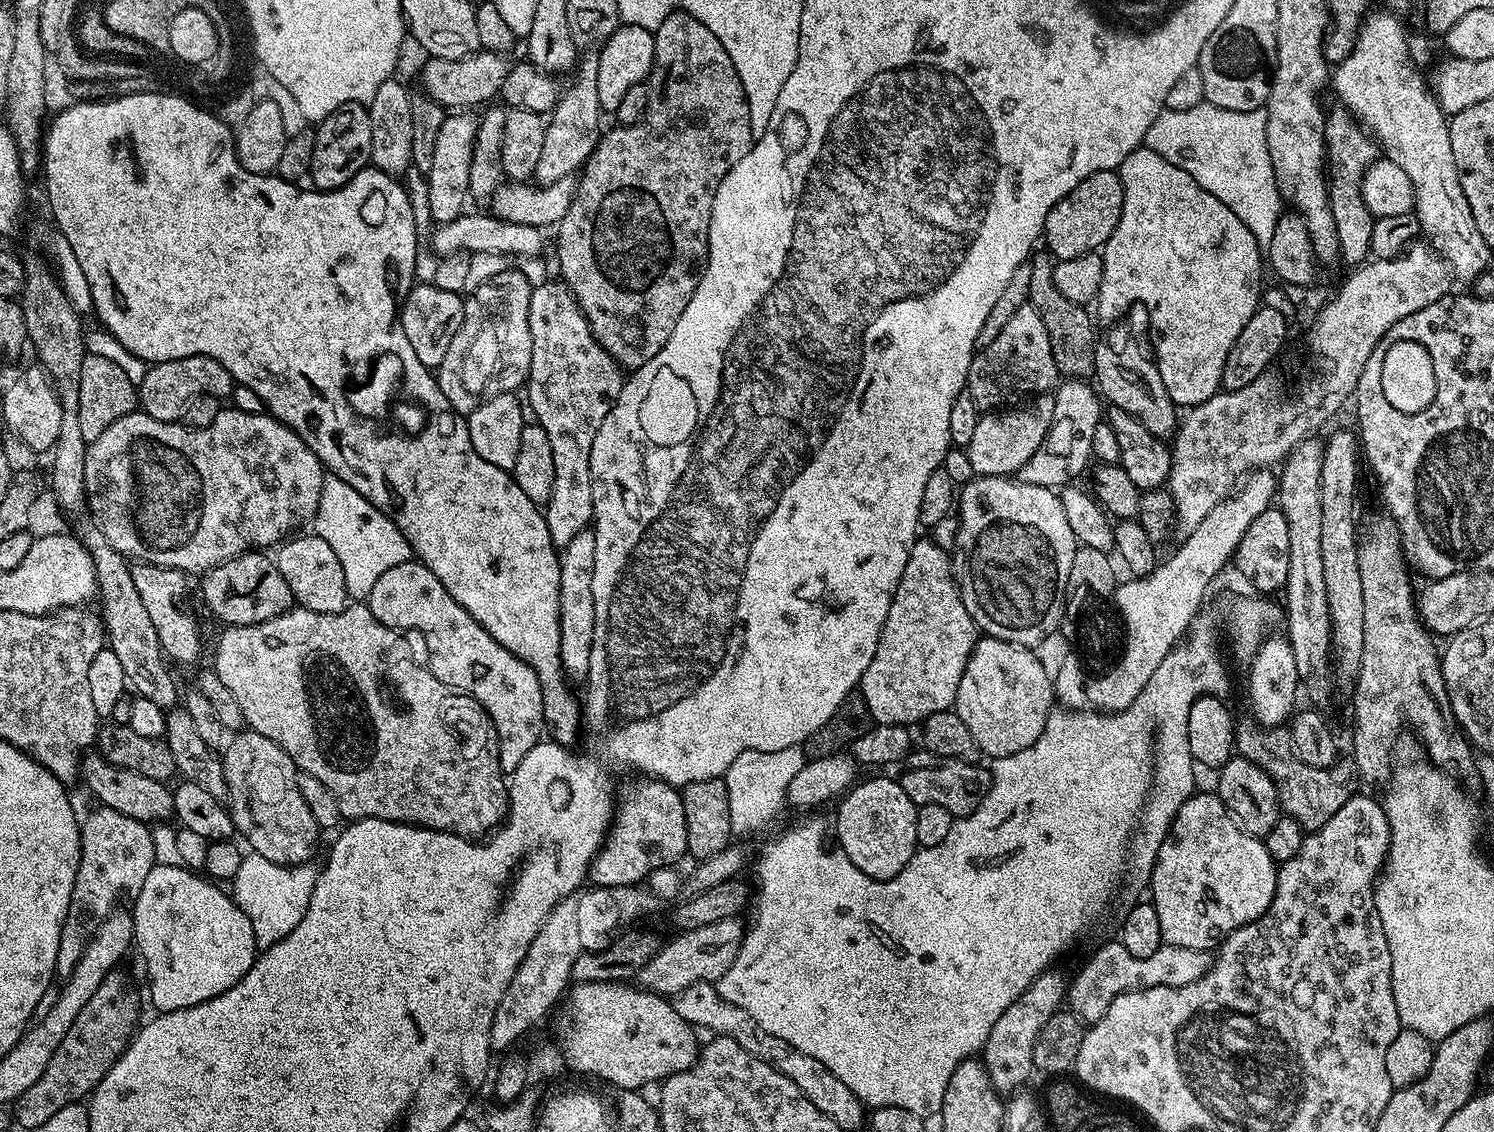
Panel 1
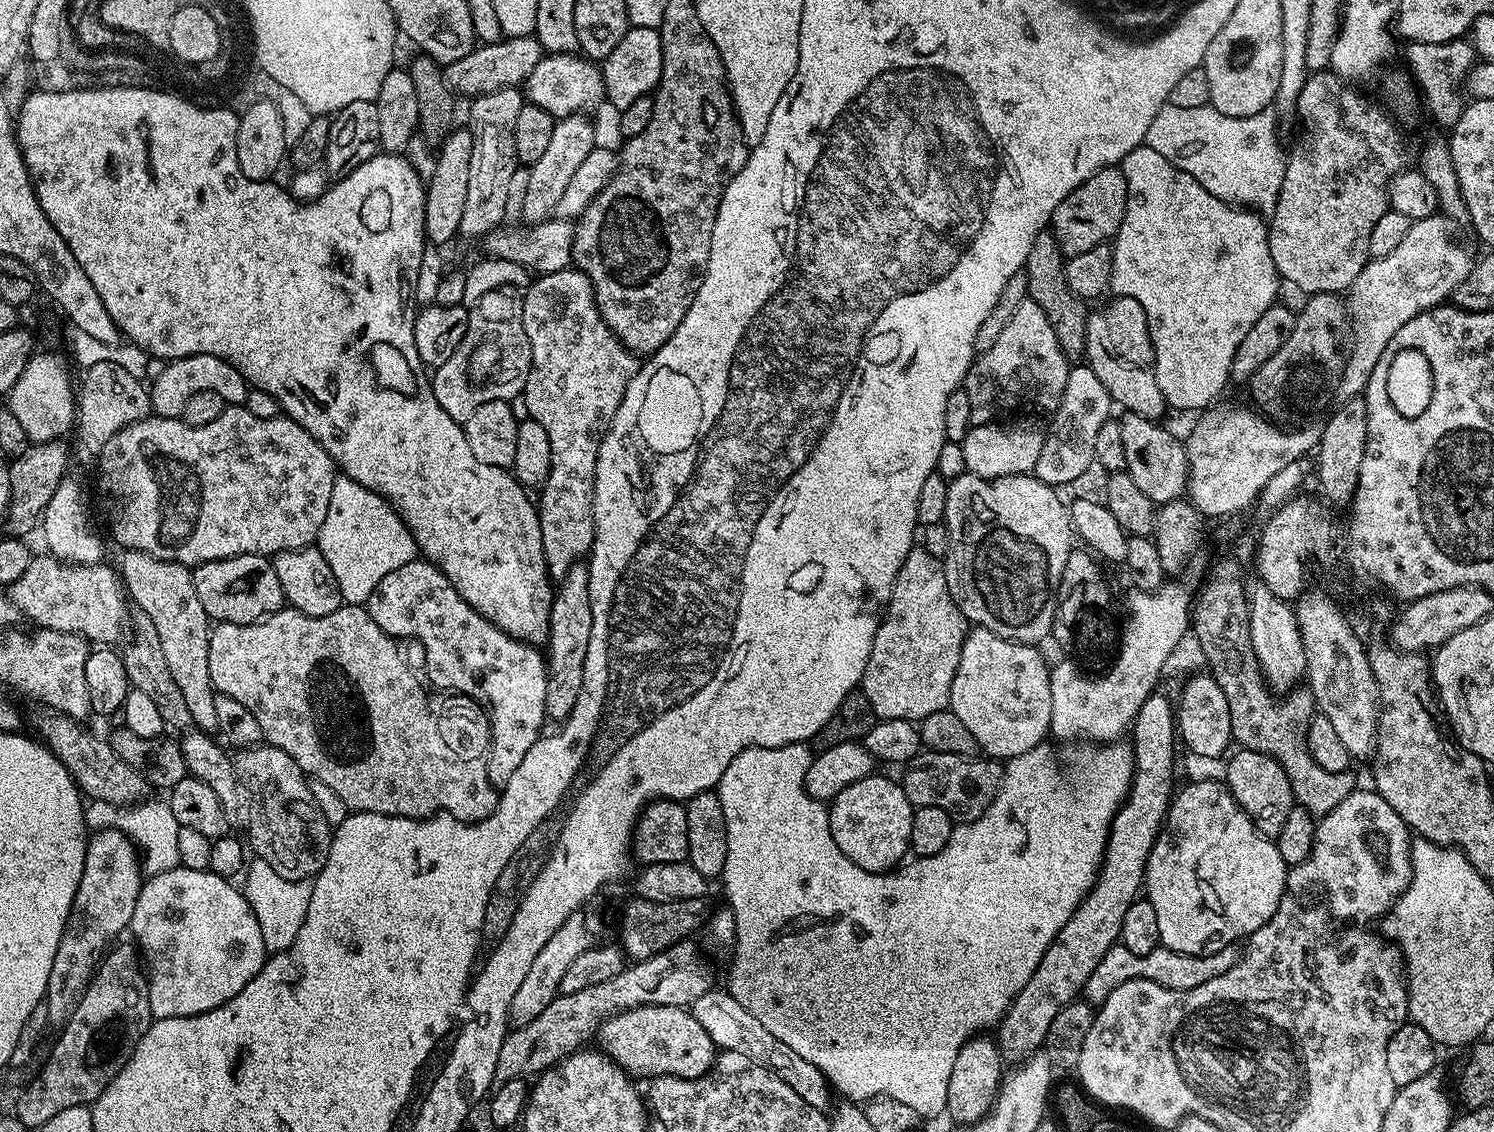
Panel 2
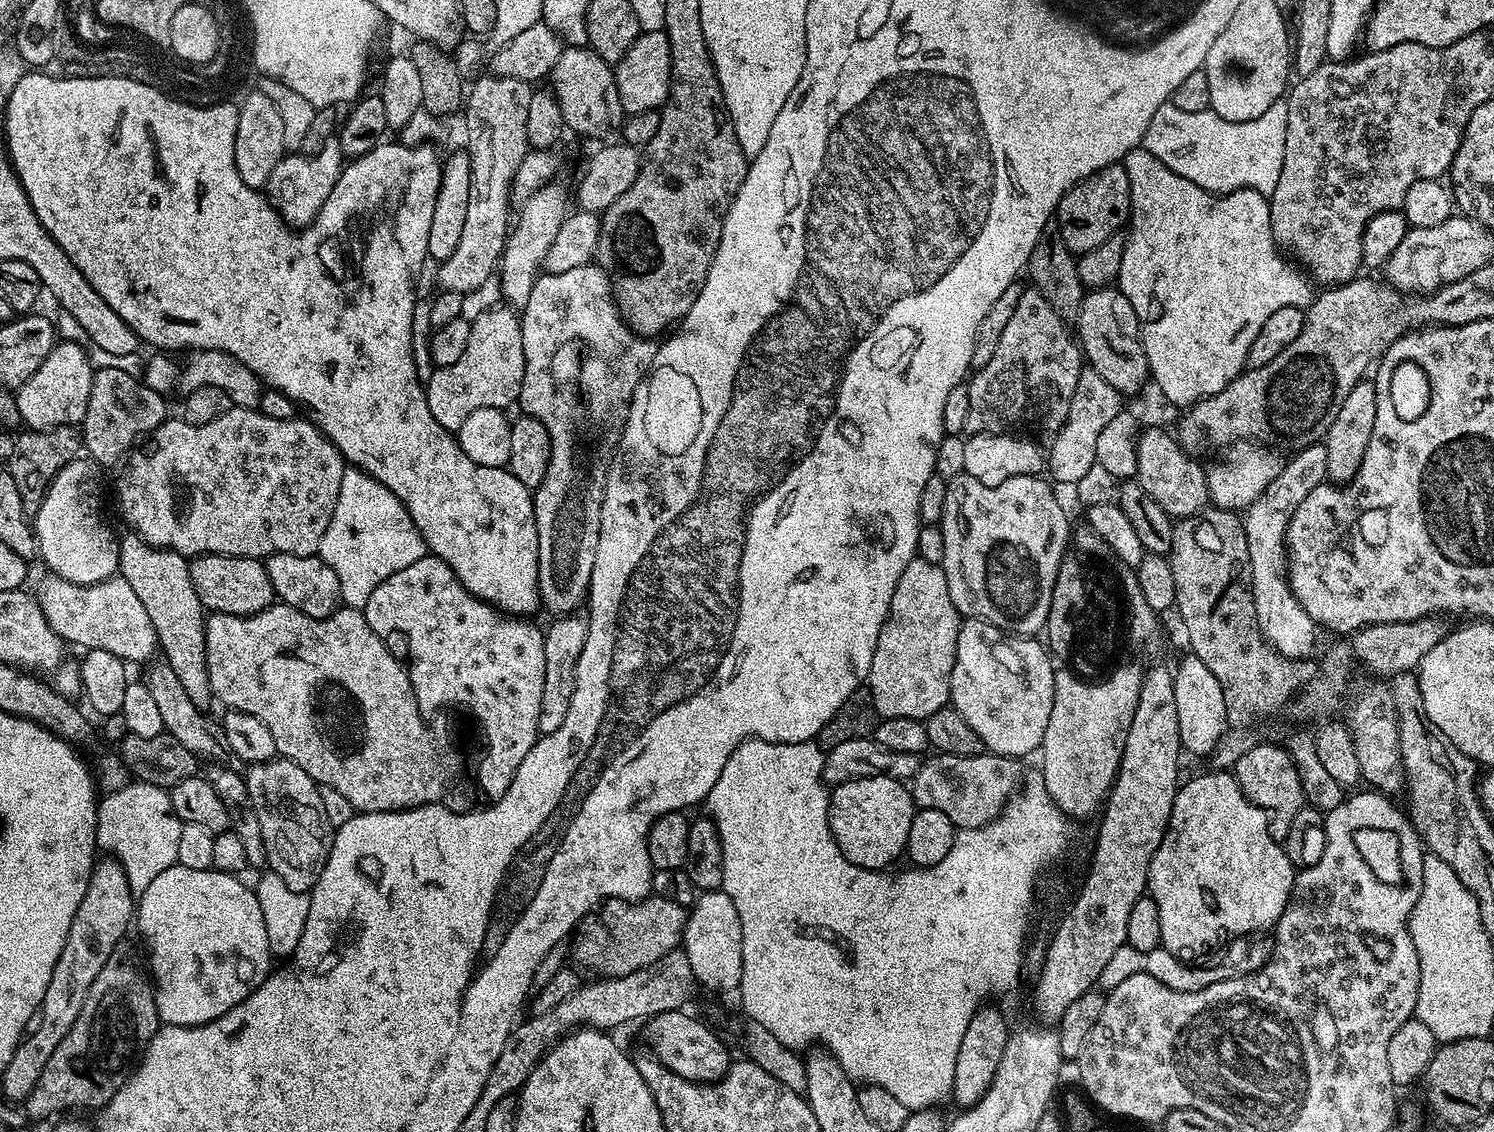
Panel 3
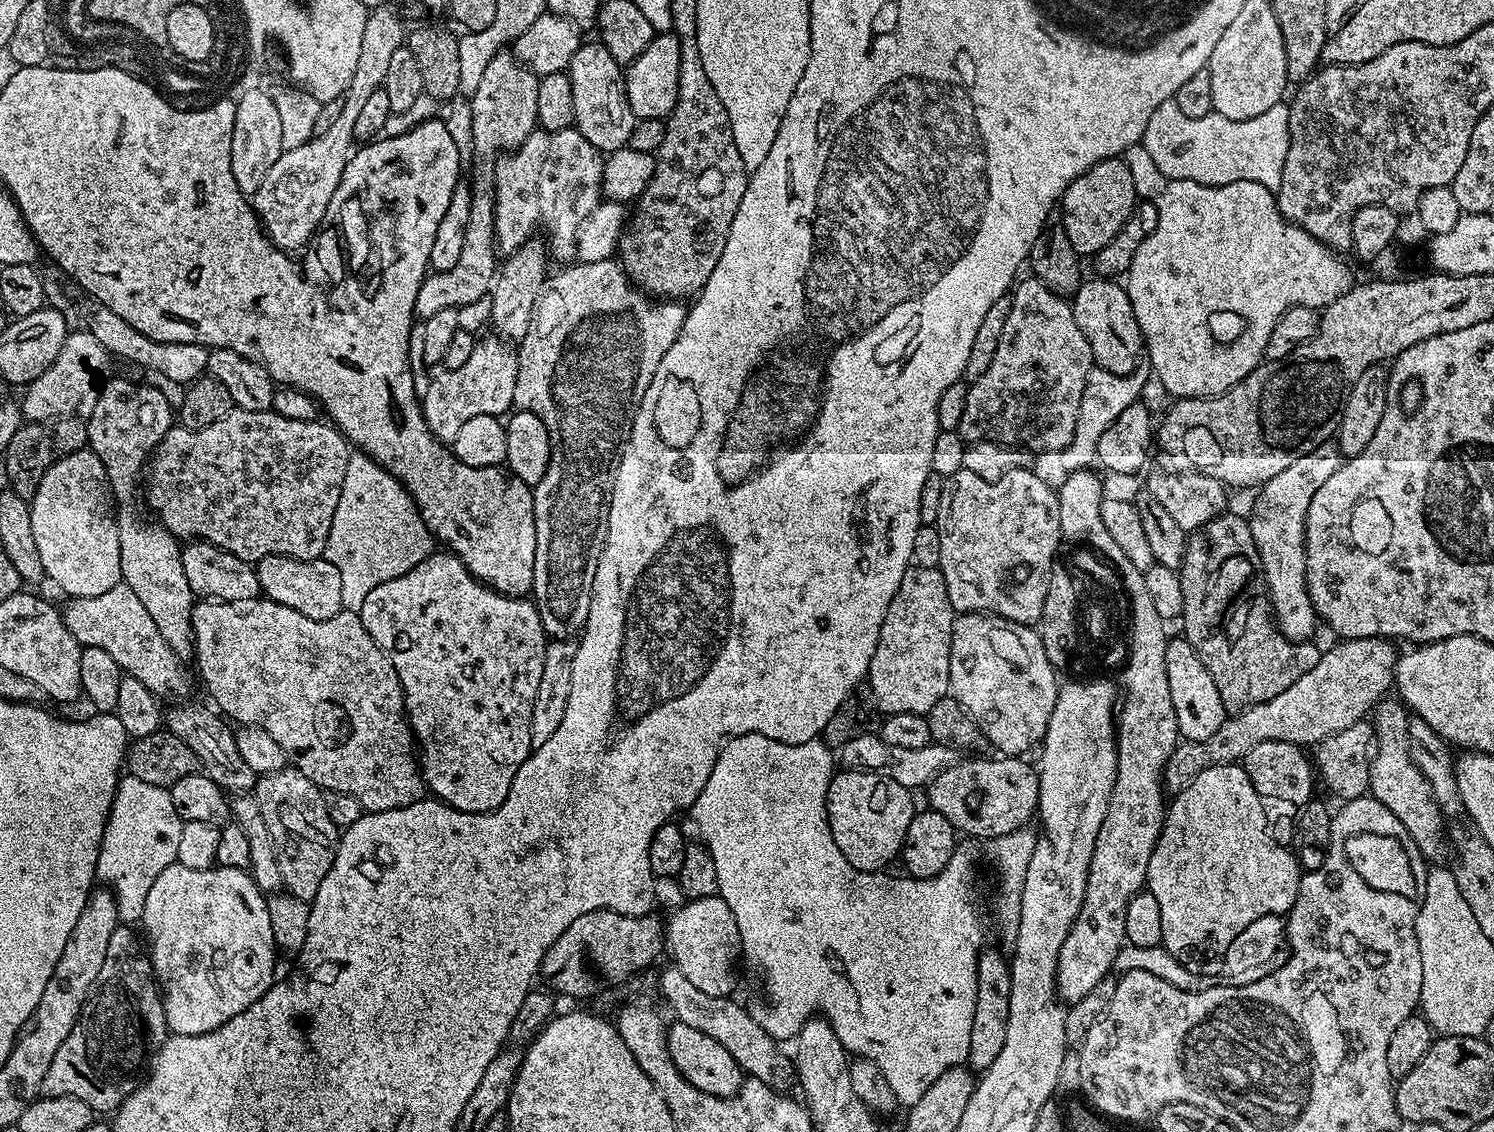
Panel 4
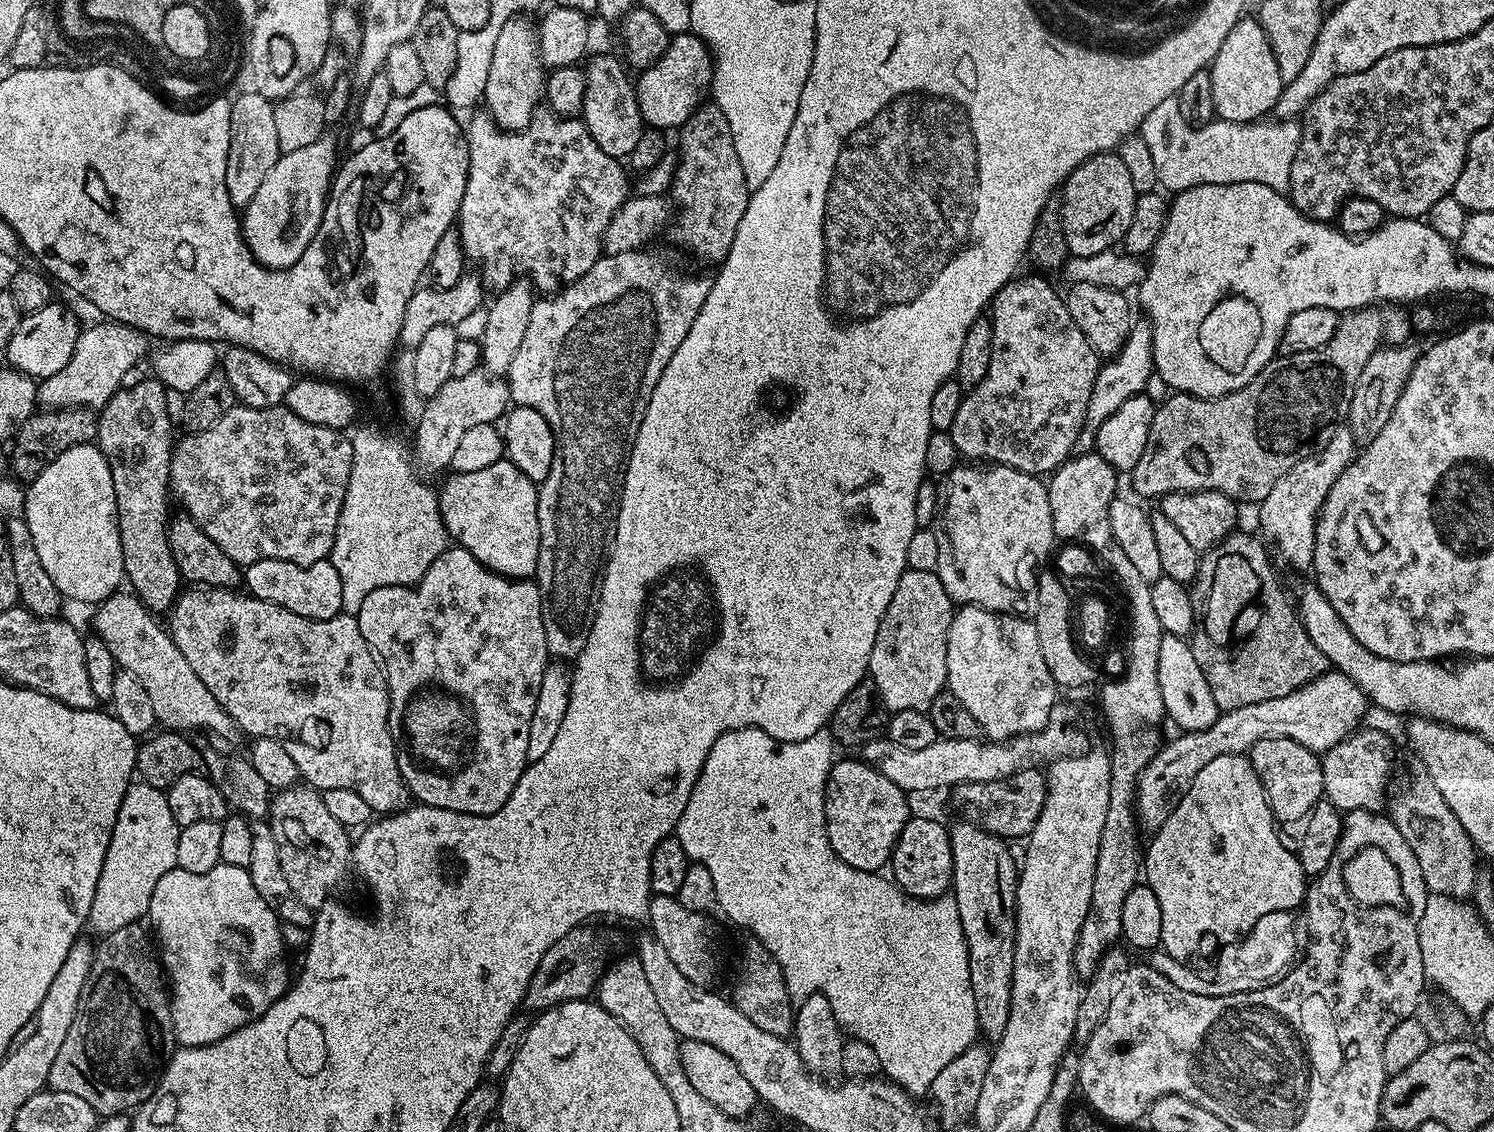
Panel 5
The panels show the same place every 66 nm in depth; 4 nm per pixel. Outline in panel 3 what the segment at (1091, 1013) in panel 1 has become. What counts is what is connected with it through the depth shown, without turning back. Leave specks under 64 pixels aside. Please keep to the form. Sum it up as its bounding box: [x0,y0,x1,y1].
[1098,937,1270,993]

